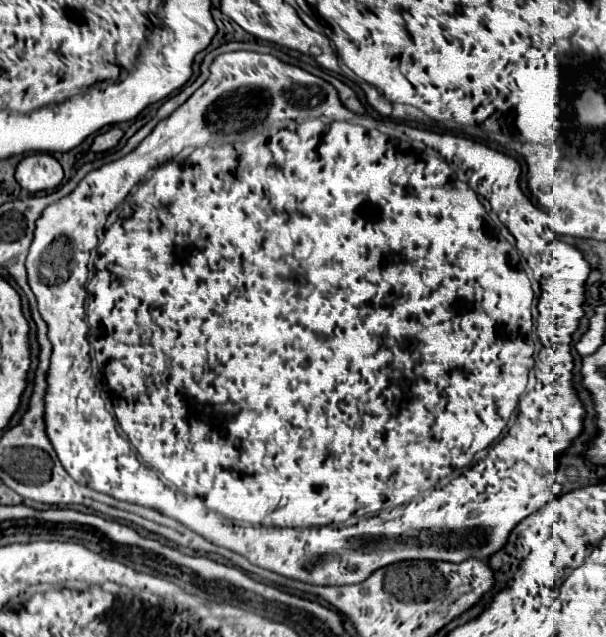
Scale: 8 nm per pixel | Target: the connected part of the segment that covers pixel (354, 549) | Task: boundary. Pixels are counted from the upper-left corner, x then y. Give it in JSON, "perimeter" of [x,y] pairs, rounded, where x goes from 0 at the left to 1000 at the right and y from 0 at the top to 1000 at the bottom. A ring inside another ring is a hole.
{"perimeter":[[[373,82],[373,85],[363,85],[363,88],[360,88],[360,91],[356,91],[356,94],[353,94],[353,97],[350,97],[350,104],[347,104],[347,122],[343,122],[343,126],[340,126],[340,129],[337,129],[337,135],[330,135],[330,138],[327,138],[327,141],[323,141],[323,148],[317,148],[317,151],[314,151],[314,154],[310,154],[310,157],[307,157],[307,160],[304,160],[304,163],[300,163],[300,166],[297,166],[297,170],[294,170],[294,173],[290,173],[290,176],[284,176],[284,179],[281,179],[281,182],[277,182],[277,185],[271,185],[271,188],[267,188],[267,192],[261,192],[261,198],[257,198],[257,201],[254,201],[254,204],[251,204],[251,207],[248,207],[248,214],[241,214],[241,217],[238,217],[238,220],[234,220],[234,226],[231,226],[231,229],[228,229],[228,232],[224,232],[224,235],[218,235],[218,239],[215,239],[215,242],[211,242],[211,245],[205,245],[205,248],[198,248],[198,251],[188,251],[188,254],[178,254],[178,257],[172,257],[172,261],[168,261],[168,264],[162,264],[162,267],[152,267],[152,270],[149,270],[149,273],[145,273],[145,276],[142,276],[142,279],[139,279],[139,283],[135,283],[135,286],[132,286],[132,289],[129,289],[129,292],[125,292],[125,295],[122,295],[122,298],[119,298],[119,301],[116,301],[116,305],[112,305],[112,308],[106,308],[106,311],[99,311],[99,314],[96,314],[96,317],[89,317],[89,320],[83,320],[83,323],[79,323],[79,327],[76,327],[76,330],[73,330],[73,336],[69,336],[69,339],[66,339],[66,349],[59,349],[59,374],[56,374],[56,380],[53,380],[53,386],[50,386],[50,399],[46,399],[46,408],[43,408],[43,421],[46,421],[46,443],[50,443],[50,452],[53,452],[53,458],[56,458],[56,462],[59,462],[59,468],[63,468],[63,484],[66,484],[66,493],[69,493],[69,499],[73,499],[73,502],[76,502],[76,509],[79,509],[79,527],[83,527],[83,537],[86,537],[86,571],[83,571],[83,581],[79,581],[79,603],[83,603],[83,609],[79,609],[79,619],[76,619],[76,678],[79,678],[79,688],[83,688],[83,694],[86,694],[86,700],[89,700],[89,706],[92,706],[92,713],[96,713],[96,719],[99,719],[99,725],[102,725],[102,732],[106,732],[106,738],[109,738],[109,741],[112,741],[112,744],[116,744],[116,747],[119,747],[119,750],[122,750],[122,754],[125,754],[125,757],[129,757],[129,760],[135,760],[135,769],[139,769],[139,779],[142,779],[142,782],[152,782],[152,785],[158,785],[158,788],[172,788],[172,791],[178,791],[178,794],[188,794],[188,797],[201,797],[201,801],[211,801],[211,804],[221,804],[221,807],[228,807],[228,810],[234,810],[234,813],[244,813],[244,816],[254,816],[254,819],[261,819],[261,823],[271,823],[271,826],[277,826],[277,829],[287,829],[287,832],[294,832],[294,835],[304,835],[304,832],[314,832],[314,829],[317,829],[317,832],[320,832],[320,835],[330,835],[330,838],[333,838],[333,841],[337,841],[337,845],[343,845],[343,848],[347,848],[347,851],[353,851],[353,854],[360,854],[360,857],[366,857],[366,860],[376,860],[376,863],[386,863],[386,867],[393,867],[393,870],[399,870],[399,873],[406,873],[406,876],[409,876],[409,879],[413,879],[413,882],[416,882],[416,885],[422,885],[422,889],[429,889],[429,892],[439,892],[439,895],[449,895],[449,898],[455,898],[455,901],[462,901],[462,904],[472,904],[472,907],[482,907],[482,911],[495,911],[495,914],[508,914],[508,917],[525,917],[525,920],[571,920],[571,917],[594,917],[594,914],[597,914],[597,911],[601,911],[601,907],[607,907],[607,904],[611,904],[611,901],[614,901],[614,898],[620,898],[620,895],[624,895],[624,892],[634,892],[634,889],[640,889],[640,885],[650,885],[650,882],[663,882],[663,879],[733,879],[733,882],[766,882],[766,879],[772,879],[772,876],[792,876],[792,879],[799,879],[799,876],[805,876],[805,873],[809,873],[809,870],[815,870],[815,867],[822,867],[822,863],[825,863],[825,860],[828,860],[828,857],[832,857],[832,854],[835,854],[835,848],[838,848],[838,841],[842,841],[842,835],[845,835],[845,829],[848,829],[848,826],[851,826],[851,823],[855,823],[855,819],[858,819],[858,816],[865,816],[865,813],[868,813],[868,810],[871,810],[871,807],[878,807],[878,804],[881,804],[881,801],[888,801],[888,797],[894,797],[894,794],[901,794],[901,791],[904,791],[904,788],[908,788],[908,782],[911,782],[911,760],[914,760],[914,757],[917,757],[917,735],[921,735],[921,713],[924,713],[924,710],[927,710],[927,706],[934,706],[934,703],[937,703],[937,700],[941,700],[941,694],[944,694],[944,691],[947,691],[947,688],[950,688],[950,684],[954,684],[954,681],[957,681],[957,678],[960,678],[960,650],[964,650],[964,641],[960,641],[960,631],[957,631],[957,628],[954,628],[954,622],[950,622],[950,615],[947,615],[947,609],[944,609],[944,578],[947,578],[947,571],[944,571],[944,556],[941,556],[941,537],[944,537],[944,521],[947,521],[947,518],[950,518],[950,515],[954,515],[954,502],[957,502],[957,499],[960,499],[960,496],[964,496],[964,487],[960,487],[960,477],[964,477],[964,443],[967,443],[967,436],[970,436],[970,430],[974,430],[974,418],[970,418],[970,411],[967,411],[967,408],[964,408],[964,402],[960,402],[960,399],[957,399],[957,396],[954,396],[954,392],[950,392],[950,389],[947,389],[947,386],[941,386],[941,383],[934,383],[934,380],[927,380],[927,377],[924,377],[924,374],[921,374],[921,370],[917,370],[917,364],[914,364],[914,361],[908,361],[908,358],[904,358],[904,352],[901,352],[901,333],[894,333],[894,330],[891,330],[891,327],[884,327],[884,323],[881,323],[881,320],[878,320],[878,317],[875,317],[875,314],[871,314],[871,311],[868,311],[868,308],[865,308],[865,305],[861,305],[861,298],[858,298],[858,292],[855,292],[855,279],[858,279],[858,261],[855,261],[855,254],[851,254],[851,251],[848,251],[848,248],[845,248],[845,245],[835,245],[835,242],[828,242],[828,239],[818,239],[818,235],[812,235],[812,232],[805,232],[805,229],[799,229],[799,226],[789,226],[789,223],[785,223],[785,221],[782,221],[782,220],[779,220],[779,218],[776,218],[776,217],[771,217],[771,215],[766,215],[766,214],[752,214],[752,212],[749,212],[749,210],[743,210],[743,209],[729,209],[729,210],[726,210],[726,209],[719,209],[719,207],[703,207],[703,204],[696,204],[696,203],[690,203],[690,201],[677,201],[677,198],[670,198],[670,195],[647,195],[647,201],[650,201],[650,207],[647,207],[647,210],[634,210],[634,207],[627,207],[627,204],[620,204],[620,201],[604,201],[604,198],[597,198],[597,195],[604,195],[604,188],[601,188],[601,182],[587,182],[587,179],[584,179],[584,176],[578,176],[578,173],[574,173],[574,170],[568,170],[568,163],[564,163],[564,160],[561,160],[561,154],[558,154],[558,144],[554,144],[554,138],[551,138],[551,135],[548,135],[548,132],[541,132],[541,129],[538,129],[538,126],[531,126],[531,122],[525,122],[525,119],[518,119],[518,116],[512,116],[512,113],[505,113],[505,110],[498,110],[498,107],[488,107],[488,104],[479,104],[479,100],[469,100],[469,97],[462,97],[462,94],[459,94],[459,91],[452,91],[452,88],[446,88],[446,85],[422,85],[422,82]],[[396,138],[409,138],[409,141],[413,141],[413,138],[429,138],[429,141],[436,141],[436,144],[442,144],[442,148],[446,148],[446,170],[442,170],[442,151],[436,151],[436,144],[389,144],[389,141],[396,141]],[[347,220],[351,220],[351,232],[347,232],[347,229],[340,229],[340,226],[343,226],[343,223],[347,223]],[[304,232],[323,232],[323,235],[320,235],[320,239],[317,239],[317,242],[314,242],[314,245],[310,245],[310,248],[304,248],[304,251],[300,251],[300,254],[290,254],[290,251],[281,251],[281,248],[287,248],[287,245],[290,245],[290,242],[297,242],[297,239],[300,239],[300,235],[304,235]],[[749,264],[756,264],[756,267],[762,267],[762,270],[766,270],[766,273],[769,273],[769,276],[772,276],[772,286],[776,286],[776,292],[772,292],[772,286],[762,286],[762,283],[756,283],[756,276],[752,276],[752,270],[749,270]],[[789,305],[795,305],[795,308],[799,308],[799,311],[802,311],[802,314],[805,314],[805,317],[809,317],[809,323],[812,323],[812,330],[815,330],[815,333],[818,333],[818,336],[822,336],[822,342],[825,342],[825,349],[828,349],[828,352],[830,352],[830,353],[832,353],[832,355],[833,355],[833,356],[835,356],[835,358],[837,358],[837,361],[842,361],[842,367],[845,367],[845,370],[848,370],[848,374],[851,374],[851,377],[850,377],[850,386],[845,386],[845,383],[842,383],[842,377],[838,377],[838,374],[835,374],[835,370],[832,370],[832,367],[828,367],[828,364],[815,364],[815,349],[812,349],[812,342],[809,342],[809,339],[805,339],[805,333],[802,333],[802,327],[799,327],[799,323],[795,323],[795,320],[792,320],[792,314],[789,314]],[[168,361],[172,361],[172,374],[168,374],[168,377],[165,377],[165,383],[162,383],[162,386],[158,386],[158,380],[162,380],[162,367],[165,367],[165,364],[168,364]],[[157,386],[158,386],[158,408],[155,408],[155,411],[158,411],[158,427],[155,427],[155,433],[152,433],[152,440],[149,440],[149,443],[145,443],[145,449],[142,449],[142,452],[139,452],[139,446],[142,446],[142,443],[144,443],[144,435],[145,435],[145,411],[147,411],[147,408],[149,408],[149,403],[150,403],[150,397],[152,397],[152,394],[153,394],[153,392],[155,392],[155,391],[157,391]],[[858,400],[860,400],[860,402],[861,402],[861,403],[863,403],[863,405],[866,405],[866,407],[868,407],[868,411],[871,411],[871,418],[875,418],[875,424],[878,424],[878,430],[881,430],[881,436],[888,436],[888,443],[891,443],[891,452],[894,452],[894,465],[891,465],[891,474],[888,474],[888,490],[891,490],[891,499],[888,499],[888,527],[891,527],[891,537],[894,537],[894,540],[898,540],[898,546],[894,546],[894,553],[891,553],[891,556],[888,556],[888,565],[884,565],[884,571],[881,571],[881,584],[884,584],[884,606],[881,606],[881,609],[878,609],[878,612],[875,612],[875,615],[871,615],[871,622],[865,622],[865,625],[861,625],[861,631],[858,631],[858,637],[855,637],[855,656],[851,656],[851,666],[848,666],[848,669],[845,669],[845,672],[838,672],[838,678],[835,678],[835,681],[832,681],[832,684],[828,684],[828,691],[822,691],[822,694],[818,694],[818,697],[812,697],[812,700],[809,700],[809,694],[812,694],[812,691],[815,691],[815,678],[828,678],[828,675],[832,675],[832,662],[838,662],[838,656],[842,656],[842,650],[845,650],[845,644],[848,644],[848,641],[851,641],[851,634],[855,634],[855,631],[856,631],[856,628],[858,628],[858,623],[860,623],[860,622],[861,622],[861,619],[863,619],[863,617],[865,617],[865,615],[866,615],[866,612],[868,612],[868,606],[870,606],[870,601],[871,601],[871,589],[873,589],[873,584],[875,584],[875,579],[876,579],[876,578],[878,578],[878,565],[881,565],[881,562],[878,562],[878,556],[881,556],[881,537],[878,537],[878,527],[875,527],[875,518],[878,518],[878,493],[875,493],[875,484],[878,484],[878,465],[881,465],[881,458],[878,458],[878,452],[875,452],[875,440],[871,440],[871,433],[868,433],[868,427],[865,427],[865,421],[861,421],[861,414],[858,414]],[[142,455],[145,455],[145,487],[142,487],[142,505],[145,505],[145,518],[142,518],[142,505],[139,505],[139,468],[142,468]],[[145,534],[149,534],[149,543],[152,543],[152,546],[155,546],[155,553],[158,553],[158,565],[162,565],[162,575],[165,575],[165,587],[168,587],[168,603],[172,603],[172,609],[175,609],[175,612],[178,612],[178,609],[182,609],[182,619],[178,619],[178,622],[182,622],[182,631],[185,631],[185,647],[188,647],[188,653],[191,653],[191,656],[188,656],[188,653],[185,653],[185,650],[182,650],[182,647],[178,647],[178,641],[175,641],[175,634],[172,634],[172,628],[168,628],[168,622],[165,622],[165,609],[162,609],[162,597],[158,597],[158,590],[155,590],[155,587],[152,587],[152,581],[149,581],[149,562],[145,562],[145,549],[149,549],[149,543],[145,543]],[[581,812],[584,812],[584,813],[591,813],[591,819],[587,819],[587,823],[581,823],[581,826],[568,826],[568,819],[574,819],[574,816],[578,816],[578,815],[579,815],[579,813],[581,813]]]}

